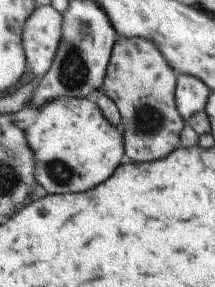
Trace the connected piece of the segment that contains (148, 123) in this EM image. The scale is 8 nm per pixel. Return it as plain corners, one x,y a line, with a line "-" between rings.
116,36
98,92
107,96
117,108
120,117
120,132
122,132
124,154
132,162
148,162
156,158
164,158
178,146
180,130
186,122
180,116
175,105
176,73
170,68
160,51
149,40
138,37

